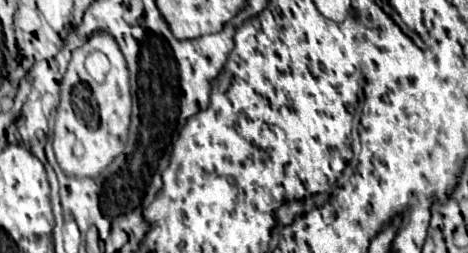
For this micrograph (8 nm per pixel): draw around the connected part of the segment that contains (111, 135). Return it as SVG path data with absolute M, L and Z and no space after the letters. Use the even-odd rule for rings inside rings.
M94 32L84 46L72 52L72 60L60 82L60 106L54 122L56 160L68 176L94 178L124 150L132 113L132 91L128 76L124 54L108 32ZM94 50L104 52L110 60L110 72L106 74L104 82L96 82L84 68L84 60Z

